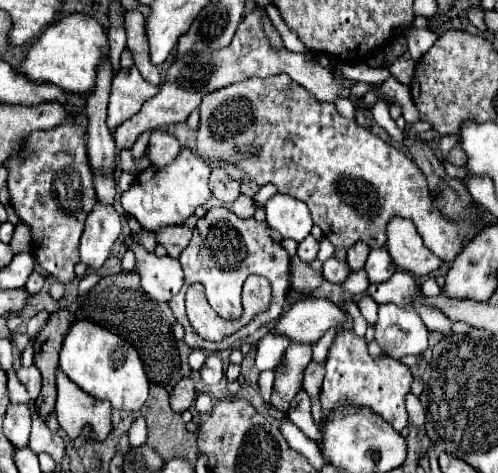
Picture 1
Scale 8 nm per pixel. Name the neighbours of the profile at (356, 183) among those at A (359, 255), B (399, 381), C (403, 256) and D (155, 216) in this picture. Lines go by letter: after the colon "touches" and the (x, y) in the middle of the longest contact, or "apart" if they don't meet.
A: touches (361, 241)
B: apart
C: touches (417, 233)
D: touches (201, 157)

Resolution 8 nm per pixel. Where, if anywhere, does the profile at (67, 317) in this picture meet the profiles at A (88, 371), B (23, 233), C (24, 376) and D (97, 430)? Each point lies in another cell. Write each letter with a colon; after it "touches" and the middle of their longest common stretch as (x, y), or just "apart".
A: touches (62, 343)
B: apart
C: touches (41, 380)
D: touches (56, 389)

